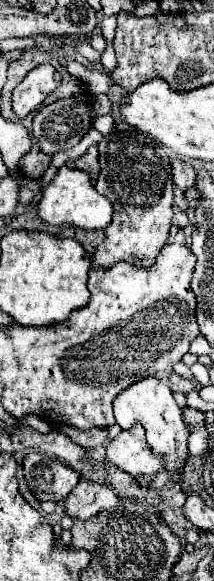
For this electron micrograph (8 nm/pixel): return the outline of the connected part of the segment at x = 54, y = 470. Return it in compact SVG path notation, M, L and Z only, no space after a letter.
M34 451L24 457L24 477L30 493L38 501L64 501L76 487L80 475L66 463Z

